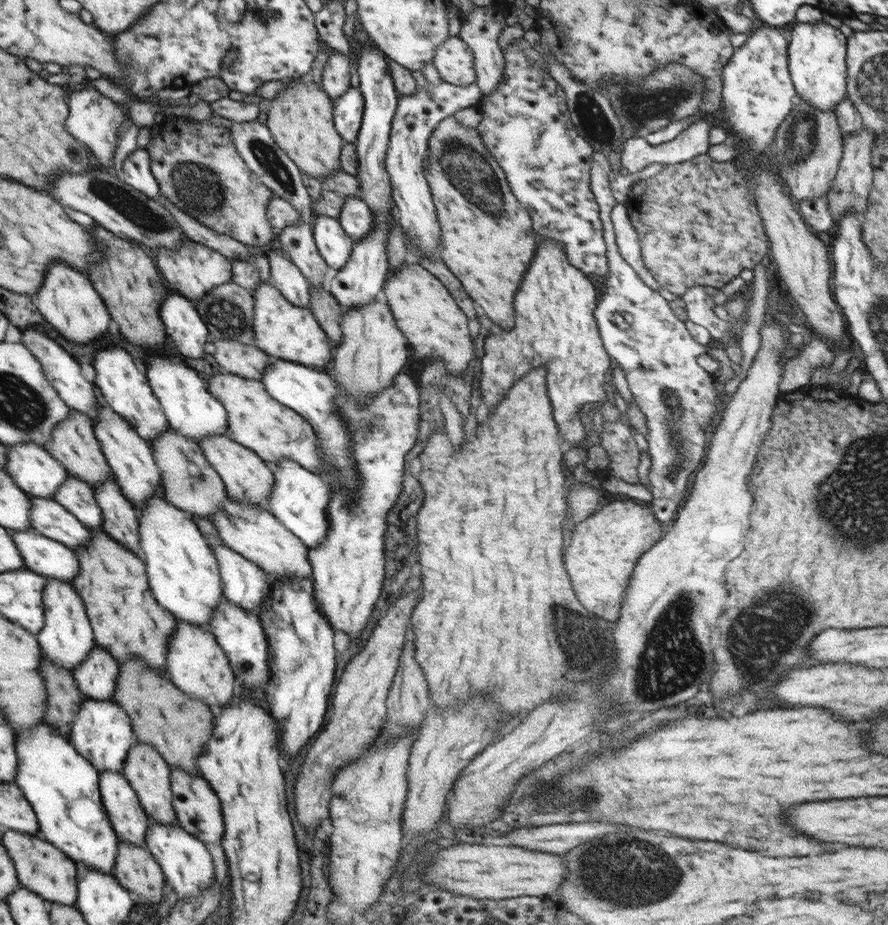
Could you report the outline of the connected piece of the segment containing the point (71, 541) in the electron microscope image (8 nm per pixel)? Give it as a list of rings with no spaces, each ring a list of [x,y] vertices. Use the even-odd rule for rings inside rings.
[[[31,497],[31,528],[75,551],[85,547],[92,531],[54,499]]]

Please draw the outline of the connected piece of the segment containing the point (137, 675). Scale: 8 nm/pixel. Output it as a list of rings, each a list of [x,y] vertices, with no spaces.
[[[130,658],[120,666],[120,678],[113,701],[131,717],[140,743],[150,743],[172,765],[193,775],[200,775],[198,758],[203,744],[214,729],[214,716],[202,700],[190,698],[188,693],[175,686],[168,676],[155,671],[140,658]]]

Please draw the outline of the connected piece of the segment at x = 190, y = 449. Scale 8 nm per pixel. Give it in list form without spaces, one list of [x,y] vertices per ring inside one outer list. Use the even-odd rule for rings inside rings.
[[[171,427],[152,440],[150,447],[154,451],[155,463],[160,467],[163,478],[163,490],[166,498],[180,510],[193,513],[213,522],[213,514],[222,512],[227,490],[215,467],[207,461],[206,452],[196,441],[184,438]]]

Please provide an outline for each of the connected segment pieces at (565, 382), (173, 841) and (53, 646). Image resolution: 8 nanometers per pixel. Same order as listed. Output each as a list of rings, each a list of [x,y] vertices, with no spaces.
[[[540,239],[537,241],[537,246],[536,254],[514,296],[516,324],[508,332],[500,330],[496,334],[490,334],[484,342],[486,348],[482,358],[482,394],[486,396],[488,406],[494,408],[496,402],[504,398],[504,392],[508,392],[508,386],[512,386],[522,374],[526,374],[532,368],[544,366],[548,370],[548,396],[554,406],[554,420],[558,422],[560,434],[564,436],[564,440],[567,440],[568,445],[578,447],[586,436],[586,430],[579,420],[580,410],[588,402],[598,404],[606,401],[607,387],[604,376],[615,363],[604,348],[594,316],[598,304],[598,292],[594,282],[590,281],[584,271],[569,261],[563,244],[552,239]]]
[[[150,819],[145,846],[160,862],[164,874],[168,875],[168,884],[178,893],[179,898],[192,898],[207,889],[214,880],[214,862],[200,838],[180,825],[165,825]]]
[[[46,578],[46,621],[37,638],[42,654],[70,672],[83,663],[96,646],[85,602],[72,584],[57,578]]]

